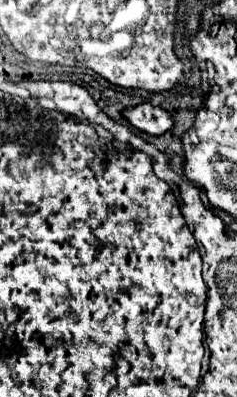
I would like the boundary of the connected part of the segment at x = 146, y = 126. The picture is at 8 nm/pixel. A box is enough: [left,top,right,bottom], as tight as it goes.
[123,103,173,135]

